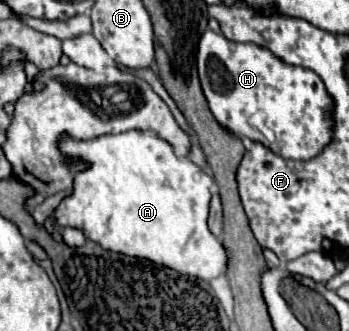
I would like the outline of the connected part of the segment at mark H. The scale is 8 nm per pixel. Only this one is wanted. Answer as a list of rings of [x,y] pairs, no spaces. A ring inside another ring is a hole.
[[[207,29],[199,41],[197,69],[211,113],[221,127],[227,127],[227,131],[239,135],[239,139],[247,137],[263,143],[273,153],[293,161],[313,159],[333,139],[333,99],[327,95],[321,77],[311,69],[287,65],[265,47],[235,43],[211,29]],[[259,109],[267,113],[267,127],[275,131],[275,141],[267,141],[263,133],[247,123]]]

